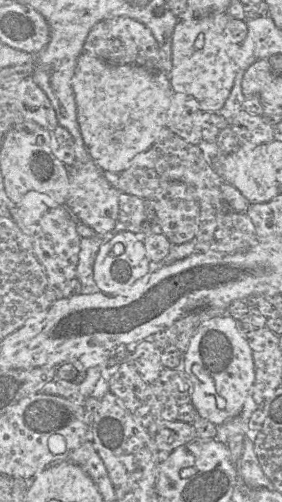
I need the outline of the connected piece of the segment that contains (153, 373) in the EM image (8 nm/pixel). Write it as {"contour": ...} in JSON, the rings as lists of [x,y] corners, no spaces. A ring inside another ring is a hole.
{"contour":[[[143,340],[133,346],[132,363],[141,378],[148,384],[153,384],[165,369],[161,361],[162,350],[151,340]]]}

